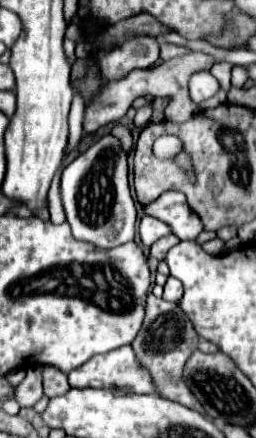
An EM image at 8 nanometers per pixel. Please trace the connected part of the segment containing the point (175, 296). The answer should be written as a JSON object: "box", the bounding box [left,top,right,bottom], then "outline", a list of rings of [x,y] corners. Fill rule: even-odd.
{"box":[163,276,183,302],"outline":[[[169,276],[167,284],[165,284],[165,290],[163,290],[163,298],[171,300],[171,302],[179,302],[181,296],[183,296],[183,284],[177,278]]]}

